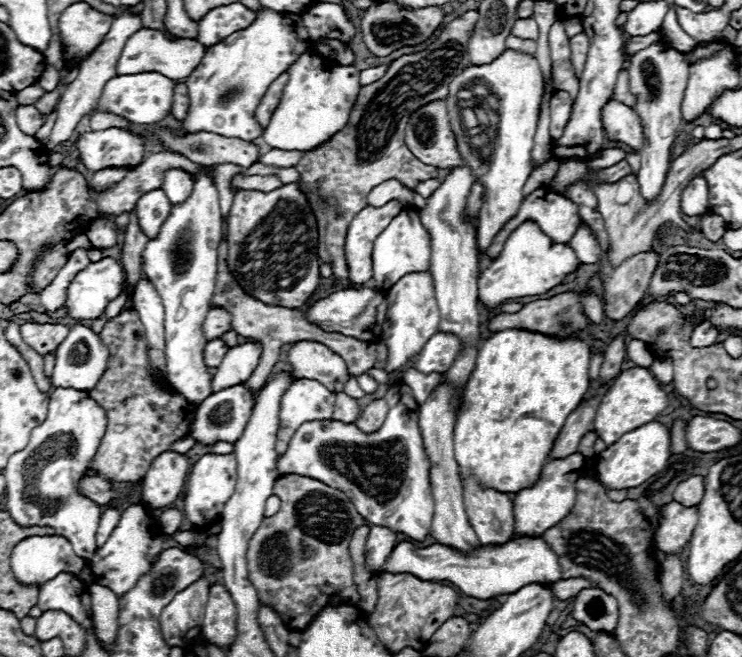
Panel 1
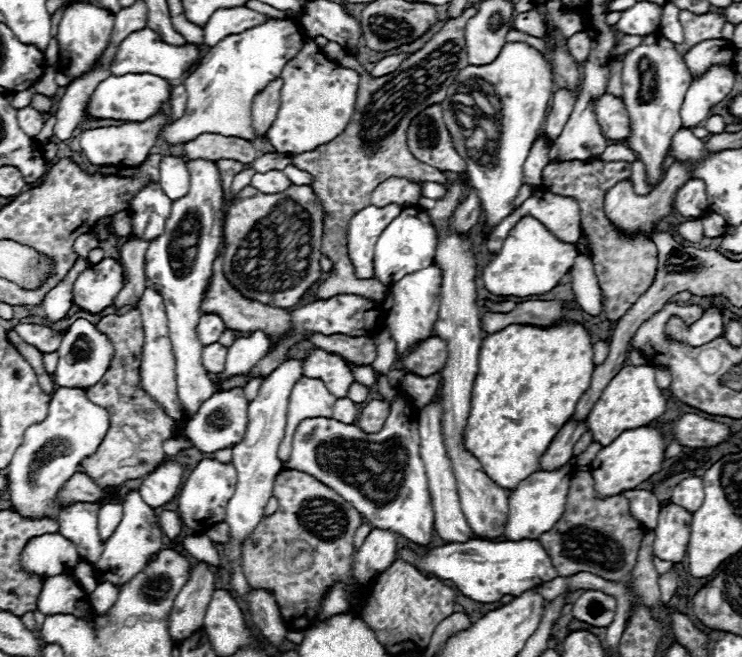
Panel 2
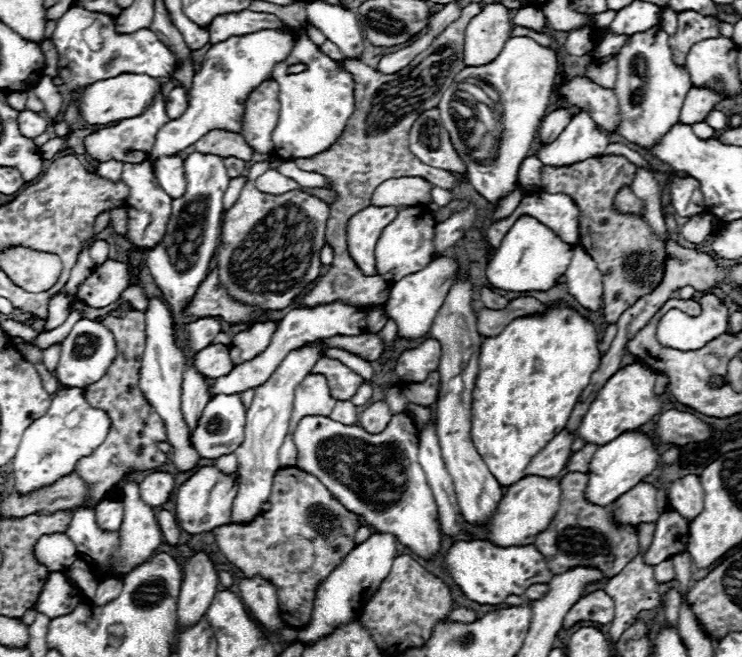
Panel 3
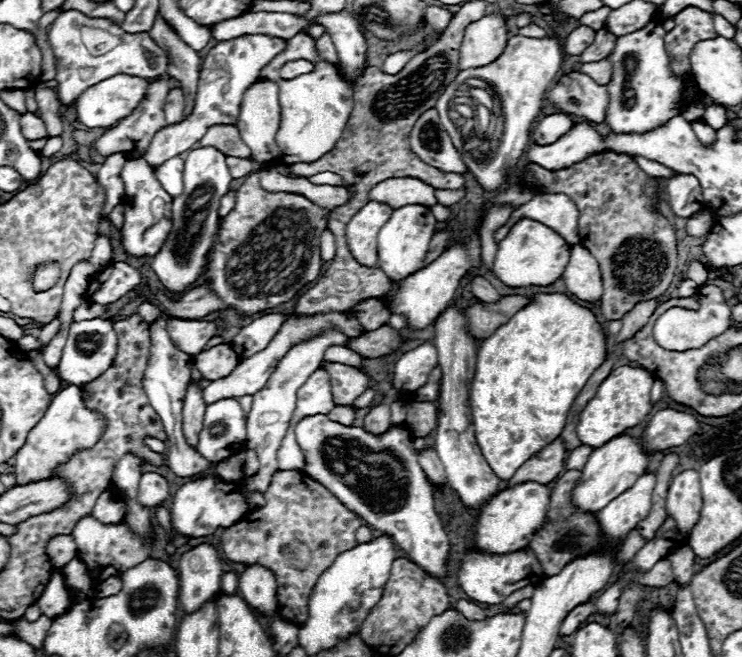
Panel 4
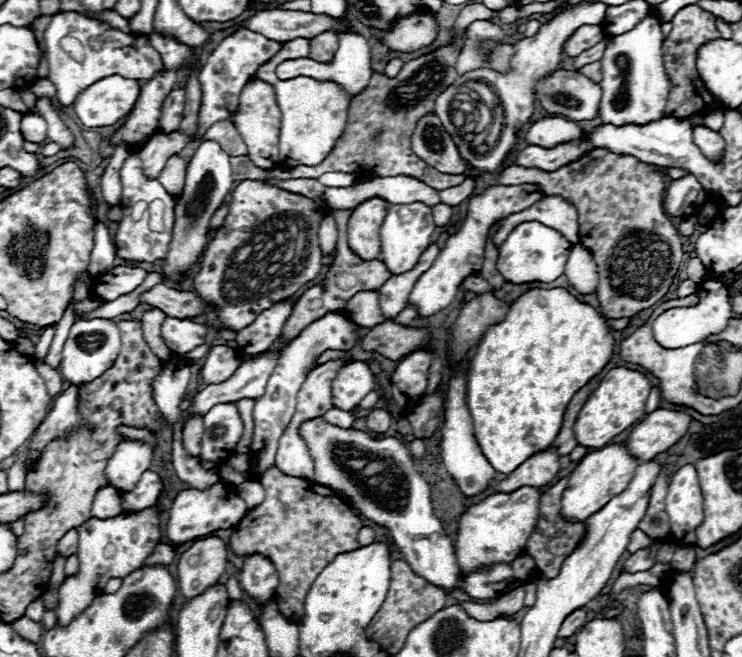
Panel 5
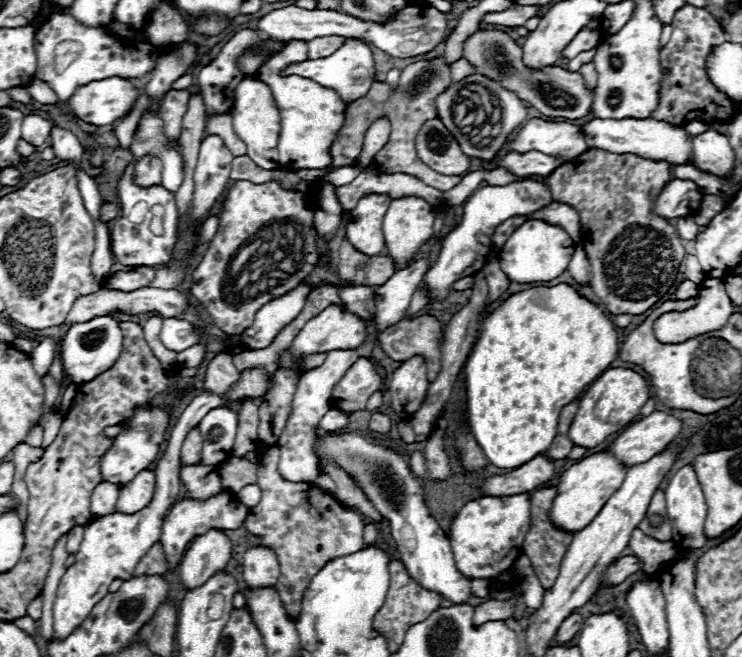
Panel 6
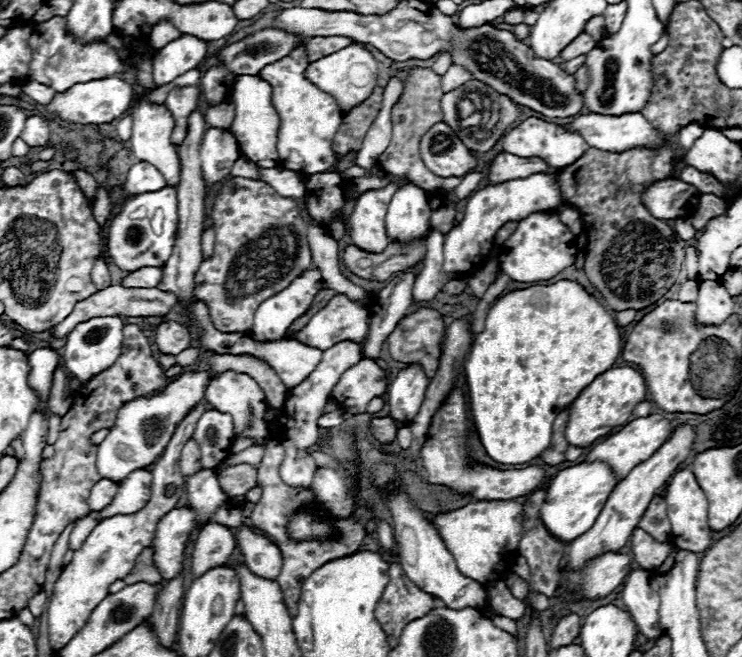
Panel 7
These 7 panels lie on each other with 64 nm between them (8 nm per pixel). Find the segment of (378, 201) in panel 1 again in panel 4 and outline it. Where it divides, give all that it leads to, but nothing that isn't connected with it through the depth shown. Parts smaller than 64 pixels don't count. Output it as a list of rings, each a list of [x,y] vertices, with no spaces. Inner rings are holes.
[[[388,178],[378,182],[370,192],[370,200],[382,200],[392,208],[400,208],[406,204],[426,204],[428,208],[436,204],[434,188],[418,178]]]

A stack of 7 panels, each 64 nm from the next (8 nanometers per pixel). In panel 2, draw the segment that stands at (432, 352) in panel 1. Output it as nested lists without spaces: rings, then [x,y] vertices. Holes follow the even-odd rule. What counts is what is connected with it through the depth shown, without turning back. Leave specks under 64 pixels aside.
[[[432,336],[402,358],[402,370],[426,378],[434,372],[440,372],[444,368],[446,358],[448,358],[446,342],[440,340],[438,336]]]

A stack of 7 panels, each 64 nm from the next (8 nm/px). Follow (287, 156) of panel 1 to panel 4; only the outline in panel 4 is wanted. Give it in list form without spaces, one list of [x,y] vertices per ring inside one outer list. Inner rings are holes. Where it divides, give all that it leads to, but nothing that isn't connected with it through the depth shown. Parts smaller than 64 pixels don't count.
[[[254,172],[236,190],[236,204],[218,226],[206,270],[198,278],[198,284],[210,282],[210,290],[216,292],[238,318],[276,308],[320,276],[320,234],[326,222],[326,208],[318,208],[299,194],[268,192],[260,187],[258,172]]]

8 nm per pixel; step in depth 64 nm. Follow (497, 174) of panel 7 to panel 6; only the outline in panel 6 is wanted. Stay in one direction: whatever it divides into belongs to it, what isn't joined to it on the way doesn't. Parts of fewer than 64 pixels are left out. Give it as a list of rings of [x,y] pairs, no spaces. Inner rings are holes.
[[[526,152],[526,154],[504,154],[498,160],[498,168],[506,168],[508,172],[516,174],[516,176],[532,176],[532,174],[542,174],[548,176],[550,172],[554,172],[562,162],[554,160],[550,156],[542,156],[542,152]]]

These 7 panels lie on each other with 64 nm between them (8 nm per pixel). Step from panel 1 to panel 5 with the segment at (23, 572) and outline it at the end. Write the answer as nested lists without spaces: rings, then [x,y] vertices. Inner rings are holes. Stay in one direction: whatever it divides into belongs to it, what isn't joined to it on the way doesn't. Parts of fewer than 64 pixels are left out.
[[[74,528],[70,532],[66,532],[66,536],[62,536],[62,540],[58,542],[56,550],[62,556],[66,556],[66,558],[72,556],[72,554],[76,554],[76,550],[78,550],[78,532]]]

